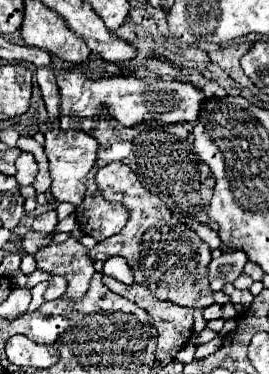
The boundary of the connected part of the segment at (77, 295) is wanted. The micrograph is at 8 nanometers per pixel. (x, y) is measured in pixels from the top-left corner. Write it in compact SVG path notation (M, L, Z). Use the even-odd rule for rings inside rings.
M68 238L62 244L48 244L36 254L36 268L52 276L64 276L68 280L64 296L70 300L82 300L86 296L90 278L94 274L94 262L88 256L88 250L76 240Z

